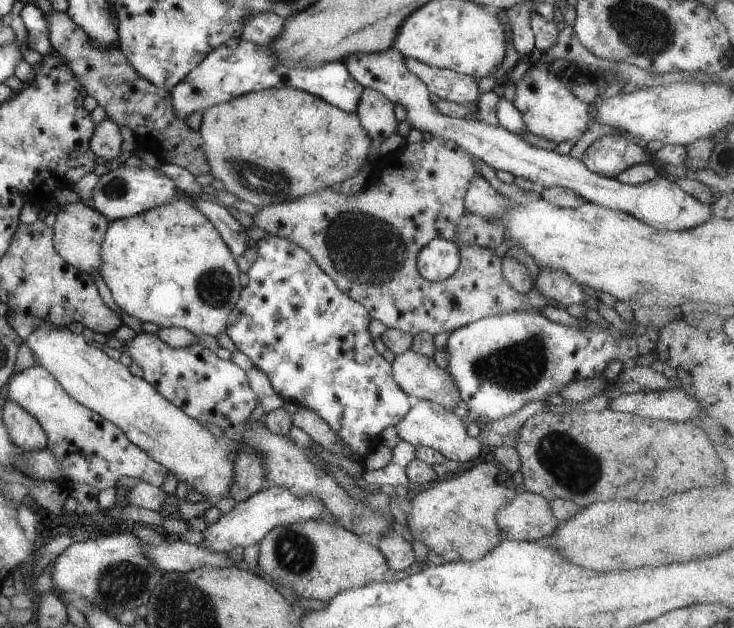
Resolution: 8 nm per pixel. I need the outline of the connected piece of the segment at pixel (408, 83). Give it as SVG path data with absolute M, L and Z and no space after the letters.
M394 48L386 49L379 53L354 53L344 57L343 63L346 65L350 76L352 76L358 84L361 84L364 88L379 92L392 102L392 104L400 104L400 106L406 110L406 116L408 120L410 120L409 124L415 130L417 136L428 132L432 137L441 138L443 141L455 142L472 156L484 160L488 166L492 166L497 172L504 171L513 174L515 177L522 177L523 179L533 182L535 184L534 190L536 191L542 192L545 188L550 187L570 189L577 192L586 202L635 216L638 220L641 220L643 223L648 223L658 230L674 232L692 230L694 227L708 222L713 216L711 205L703 203L693 196L686 194L686 192L682 190L682 187L679 186L676 179L664 175L663 173L660 173L657 177L641 185L629 185L620 182L617 178L610 178L606 175L591 171L581 159L574 158L571 155L563 155L556 150L548 151L531 146L517 136L517 134L510 132L500 125L490 126L480 121L449 117L448 115L442 114L430 101L427 86L406 68L402 53Z

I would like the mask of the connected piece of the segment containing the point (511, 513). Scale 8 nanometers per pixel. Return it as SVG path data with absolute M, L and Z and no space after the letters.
M528 491L517 494L497 512L497 523L502 540L509 541L548 539L559 525L551 502Z

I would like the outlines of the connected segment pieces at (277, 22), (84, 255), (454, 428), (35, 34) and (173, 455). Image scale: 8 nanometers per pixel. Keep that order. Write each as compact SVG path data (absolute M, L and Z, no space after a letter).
M258 13L245 18L242 39L252 41L260 46L270 45L278 40L283 31L286 19L272 13Z
M83 202L66 203L56 213L56 221L52 226L53 245L58 254L70 265L82 273L91 274L101 265L101 246L109 219Z
M419 399L395 428L400 440L415 447L430 447L448 460L454 460L464 467L471 465L482 452L480 440L468 435L464 420L450 409L445 409L441 404L432 401Z
M34 3L25 4L21 17L27 30L27 40L31 43L32 50L42 56L54 54L53 46L49 39L49 22L47 14Z
M47 323L25 339L26 344L36 355L37 364L42 365L62 385L62 388L81 405L93 410L103 419L115 424L150 458L173 474L178 483L186 482L189 490L196 490L205 496L213 505L229 496L229 490L235 477L234 462L225 444L210 433L208 426L195 421L183 413L174 403L168 402L145 378L133 376L128 367L108 357L102 349L92 347L82 335L74 334L68 327L58 327Z

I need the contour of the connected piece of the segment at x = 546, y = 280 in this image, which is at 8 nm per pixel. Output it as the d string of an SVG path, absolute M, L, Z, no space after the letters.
M540 268L534 288L549 302L562 304L562 306L580 303L584 298L582 286L563 270Z

